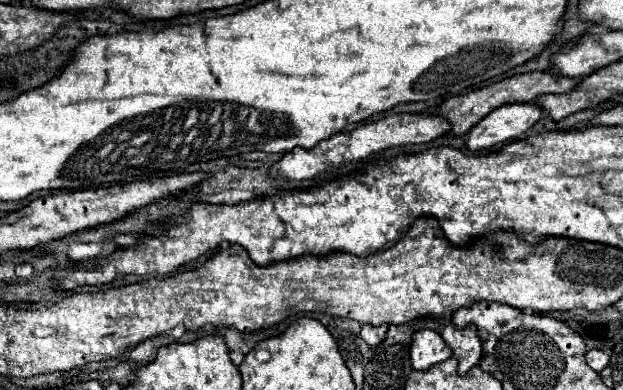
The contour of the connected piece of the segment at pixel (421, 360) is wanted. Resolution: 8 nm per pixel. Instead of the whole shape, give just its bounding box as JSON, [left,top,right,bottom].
[411,330,451,370]

